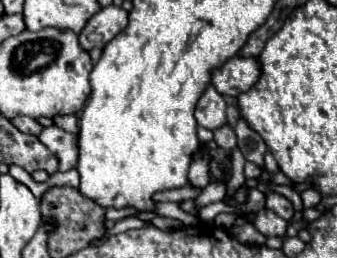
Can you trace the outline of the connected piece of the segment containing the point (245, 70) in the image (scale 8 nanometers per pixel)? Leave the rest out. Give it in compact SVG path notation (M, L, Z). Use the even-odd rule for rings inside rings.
M240 55L228 59L224 67L212 73L212 85L230 97L238 97L240 93L248 91L256 79L260 79L260 63L258 59L244 59Z

